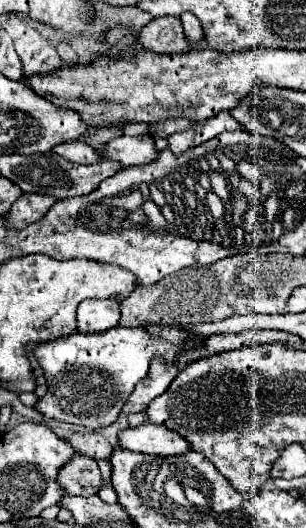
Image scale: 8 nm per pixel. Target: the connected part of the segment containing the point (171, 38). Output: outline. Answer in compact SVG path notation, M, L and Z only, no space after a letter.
M177 16L153 18L141 32L139 40L143 46L157 54L185 54L197 50L197 44L187 40L183 34L183 24Z

